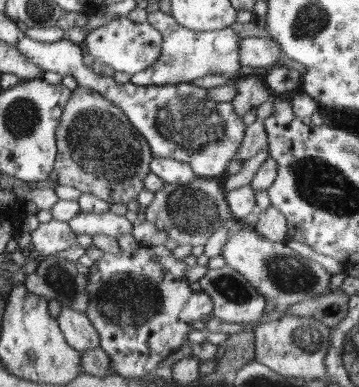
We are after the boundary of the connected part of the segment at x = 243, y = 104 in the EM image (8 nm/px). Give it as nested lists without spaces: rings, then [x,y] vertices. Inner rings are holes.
[[[255,74],[231,78],[227,84],[231,83],[237,88],[237,93],[230,104],[233,104],[233,110],[239,118],[243,118],[251,108],[263,104],[272,96],[264,84],[263,77]]]

